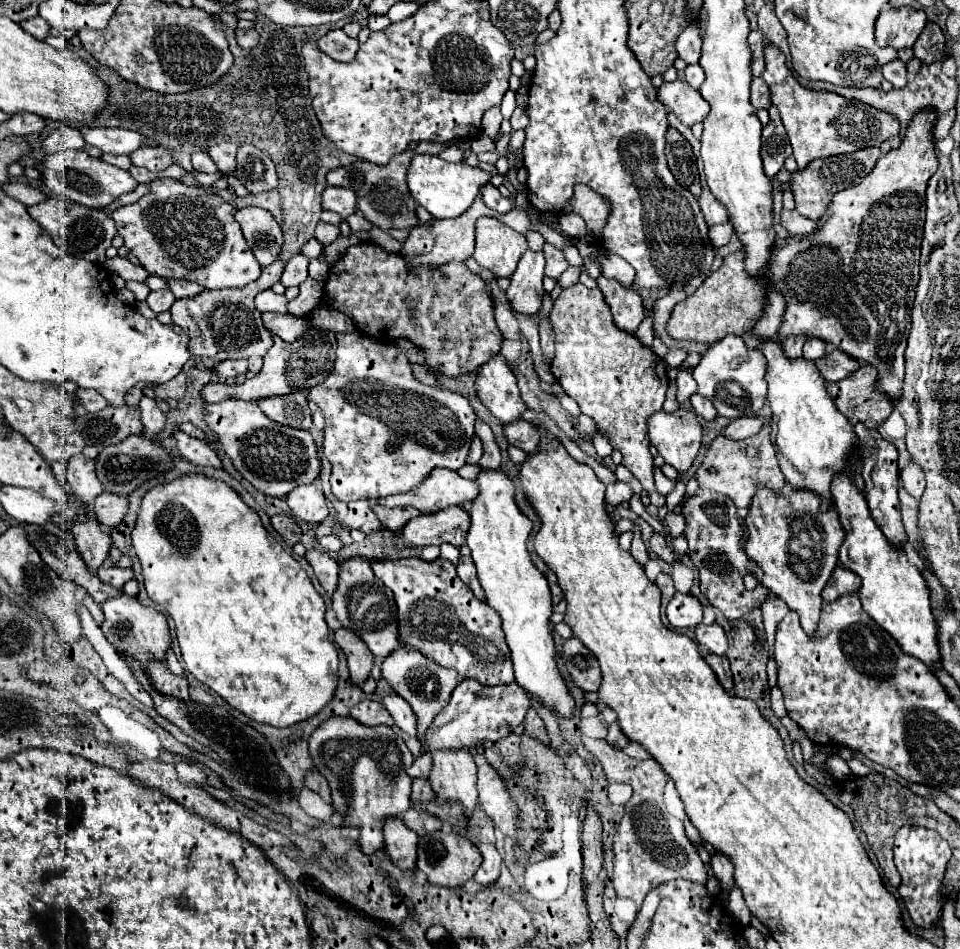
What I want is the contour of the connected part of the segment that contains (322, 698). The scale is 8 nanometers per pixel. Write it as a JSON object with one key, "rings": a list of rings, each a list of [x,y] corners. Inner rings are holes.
{"rings":[[[181,474],[173,482],[163,482],[151,488],[141,498],[141,508],[137,516],[137,524],[131,532],[133,548],[137,552],[137,558],[143,566],[143,580],[149,598],[169,616],[175,620],[175,632],[181,646],[181,656],[185,660],[187,672],[191,672],[199,682],[207,684],[213,692],[217,692],[225,702],[229,702],[239,712],[247,714],[251,720],[261,724],[271,724],[277,728],[293,726],[297,722],[303,722],[311,716],[315,716],[333,696],[333,690],[337,686],[337,648],[329,640],[329,628],[325,624],[325,604],[323,598],[317,594],[311,578],[301,568],[301,564],[283,550],[283,546],[269,538],[267,530],[261,524],[259,514],[249,508],[241,496],[223,480],[211,478],[207,474]]]}

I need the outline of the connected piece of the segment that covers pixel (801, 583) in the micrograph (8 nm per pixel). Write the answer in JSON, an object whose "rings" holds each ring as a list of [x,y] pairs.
{"rings":[[[757,486],[749,514],[745,516],[747,556],[763,570],[763,584],[783,598],[791,610],[799,612],[807,634],[813,634],[817,628],[819,608],[823,604],[821,590],[837,566],[837,550],[843,540],[835,506],[821,510],[821,502],[823,498],[811,490],[791,490],[787,498],[767,486]]]}

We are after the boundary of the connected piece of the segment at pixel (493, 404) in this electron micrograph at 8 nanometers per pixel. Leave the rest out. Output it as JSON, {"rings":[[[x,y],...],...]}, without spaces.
{"rings":[[[503,356],[491,358],[489,362],[485,362],[485,366],[479,368],[479,378],[475,386],[481,402],[503,424],[519,420],[527,410],[517,388],[517,378]]]}

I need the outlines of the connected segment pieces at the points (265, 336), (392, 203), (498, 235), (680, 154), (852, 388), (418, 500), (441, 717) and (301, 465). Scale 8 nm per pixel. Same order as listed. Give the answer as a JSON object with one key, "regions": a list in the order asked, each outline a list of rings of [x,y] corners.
{"regions":[[[[277,258],[271,266],[263,268],[263,274],[243,286],[243,288],[225,288],[225,290],[205,290],[195,298],[175,300],[171,306],[171,318],[177,326],[181,326],[187,336],[189,344],[187,350],[191,356],[203,356],[211,360],[239,360],[239,358],[263,358],[267,350],[273,346],[273,336],[265,330],[261,322],[261,312],[255,310],[253,300],[259,292],[271,288],[279,282],[283,272],[285,260]]],[[[405,150],[403,154],[397,154],[397,158],[393,158],[387,166],[357,160],[351,166],[339,166],[335,170],[329,170],[325,180],[329,186],[353,188],[357,194],[357,212],[361,212],[363,218],[367,218],[373,226],[383,228],[383,230],[391,230],[391,228],[409,230],[411,226],[419,222],[415,214],[415,200],[409,196],[409,188],[405,182],[409,156],[413,156],[413,152]]],[[[497,218],[477,220],[477,240],[473,258],[495,278],[509,278],[527,248],[529,244],[525,236],[505,226]]],[[[675,128],[667,130],[667,162],[675,180],[691,194],[699,196],[701,184],[699,184],[699,172],[693,148]]],[[[863,366],[857,374],[827,384],[827,392],[849,422],[863,422],[867,428],[877,428],[893,410],[889,398],[877,388],[877,368],[873,366]]],[[[435,468],[429,472],[421,486],[397,496],[379,498],[377,504],[383,506],[413,506],[423,514],[433,514],[449,506],[465,506],[477,498],[477,484],[473,480],[461,478],[453,470]]],[[[461,680],[459,686],[453,690],[449,704],[445,706],[445,710],[441,710],[433,724],[439,722],[437,730],[429,730],[425,732],[425,738],[421,742],[421,754],[425,754],[425,748],[431,750],[463,750],[463,748],[477,748],[483,746],[485,742],[497,742],[499,738],[507,736],[509,730],[513,730],[515,726],[519,726],[523,722],[523,716],[527,712],[527,708],[531,706],[527,692],[513,684],[507,686],[493,686],[493,688],[485,688],[481,684],[477,684],[475,680]]],[[[225,400],[219,404],[207,404],[205,422],[219,436],[223,450],[233,460],[241,476],[271,498],[285,498],[295,486],[311,484],[321,474],[323,466],[311,432],[269,420],[255,402]]]]}

